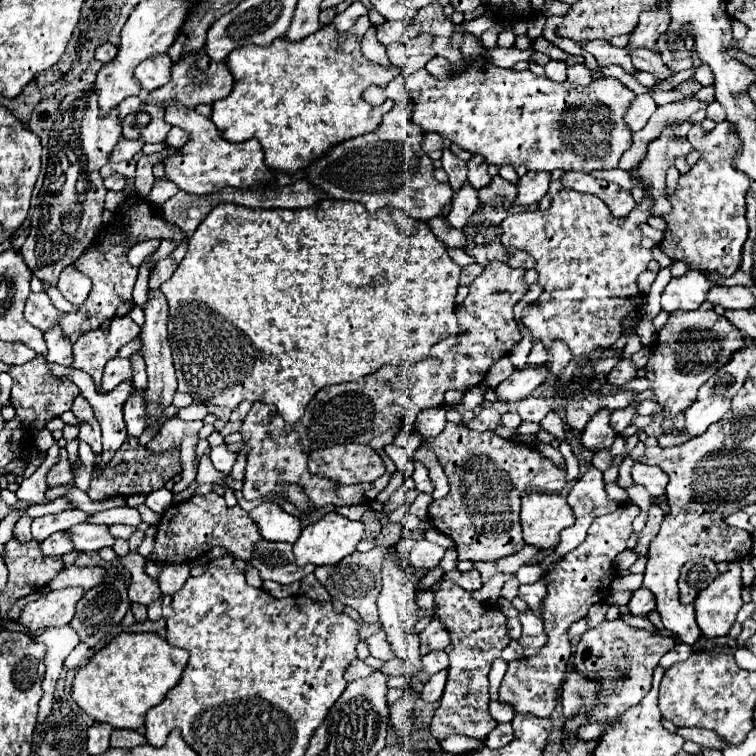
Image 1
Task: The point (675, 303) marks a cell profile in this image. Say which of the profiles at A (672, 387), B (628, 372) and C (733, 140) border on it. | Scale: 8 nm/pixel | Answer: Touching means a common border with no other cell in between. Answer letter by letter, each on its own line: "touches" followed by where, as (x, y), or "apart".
A: touches (689, 309)
B: apart
C: touches (698, 270)

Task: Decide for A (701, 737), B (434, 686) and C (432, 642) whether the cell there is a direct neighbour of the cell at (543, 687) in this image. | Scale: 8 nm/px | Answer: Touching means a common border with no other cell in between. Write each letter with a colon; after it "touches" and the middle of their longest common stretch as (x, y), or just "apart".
A: apart
B: apart
C: apart

